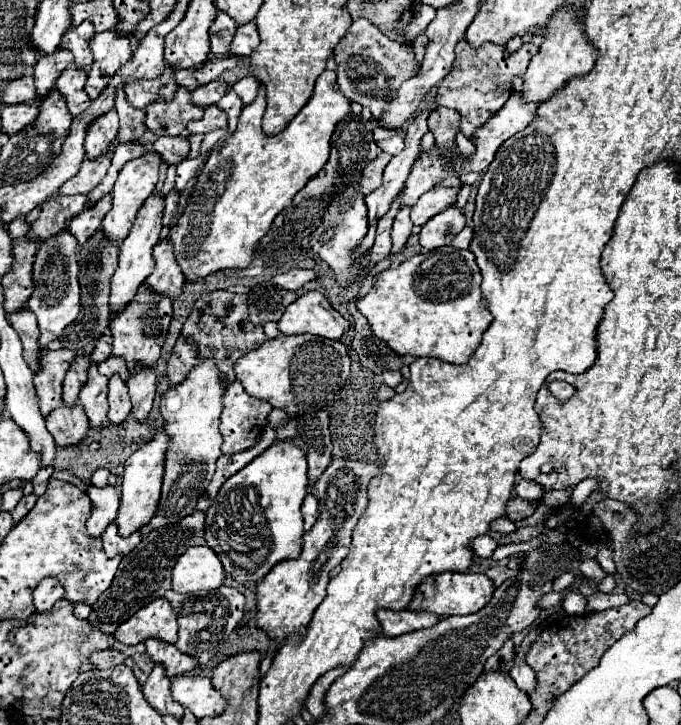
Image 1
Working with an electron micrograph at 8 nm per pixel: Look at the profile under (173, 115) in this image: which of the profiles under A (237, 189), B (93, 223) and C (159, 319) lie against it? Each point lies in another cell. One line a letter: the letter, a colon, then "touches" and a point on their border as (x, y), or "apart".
A: apart
B: apart
C: apart

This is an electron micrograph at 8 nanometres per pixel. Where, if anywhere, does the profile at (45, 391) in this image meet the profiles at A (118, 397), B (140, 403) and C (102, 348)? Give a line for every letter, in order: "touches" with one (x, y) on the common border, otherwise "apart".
A: apart
B: apart
C: touches (92, 348)

